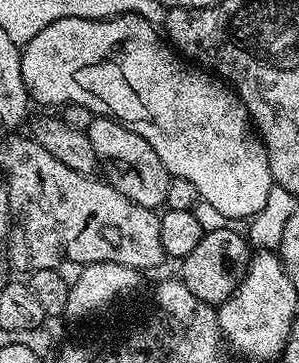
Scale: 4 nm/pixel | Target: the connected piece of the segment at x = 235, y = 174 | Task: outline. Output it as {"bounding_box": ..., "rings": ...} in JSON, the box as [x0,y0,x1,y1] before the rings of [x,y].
{"bounding_box":[20,16,274,222],"rings":[[[113,16],[110,20],[58,18],[58,22],[50,22],[50,26],[46,26],[46,30],[34,34],[34,38],[30,38],[30,42],[23,45],[20,53],[22,82],[26,86],[29,97],[35,103],[37,100],[40,104],[56,104],[56,106],[66,104],[86,106],[96,116],[110,116],[113,120],[119,120],[121,124],[127,124],[130,130],[134,130],[134,134],[146,138],[146,142],[150,142],[150,146],[154,146],[154,154],[158,154],[158,158],[162,158],[162,166],[166,166],[169,177],[177,176],[178,178],[186,178],[189,182],[194,182],[194,190],[198,190],[201,201],[205,205],[208,203],[218,215],[225,216],[228,219],[225,221],[236,222],[232,220],[244,219],[244,221],[247,221],[249,218],[256,216],[258,210],[262,210],[262,206],[266,206],[266,198],[270,195],[272,187],[274,187],[270,166],[267,164],[267,150],[254,131],[253,121],[249,119],[243,100],[236,95],[235,91],[220,92],[219,86],[215,84],[217,81],[207,71],[196,66],[188,69],[187,66],[189,67],[189,65],[165,43],[162,36],[162,41],[160,41],[159,35],[161,36],[161,33],[153,25],[149,24],[146,18],[141,16]]]}

